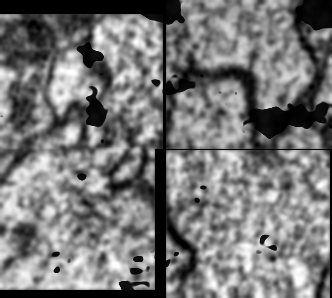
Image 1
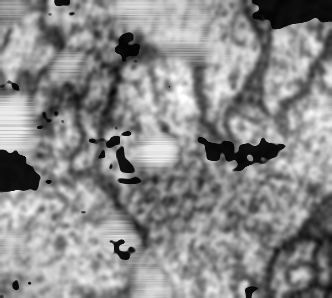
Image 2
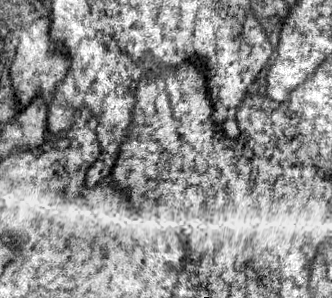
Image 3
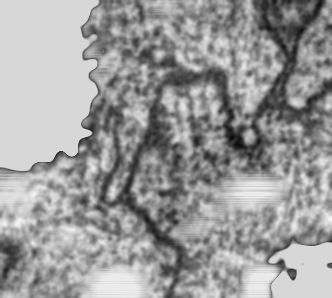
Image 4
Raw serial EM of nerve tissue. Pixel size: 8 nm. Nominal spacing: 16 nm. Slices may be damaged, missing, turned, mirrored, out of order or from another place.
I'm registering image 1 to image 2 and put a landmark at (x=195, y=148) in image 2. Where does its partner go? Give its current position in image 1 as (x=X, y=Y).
(x=241, y=174)

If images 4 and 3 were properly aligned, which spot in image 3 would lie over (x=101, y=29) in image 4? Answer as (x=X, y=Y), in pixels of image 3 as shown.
(x=83, y=20)

